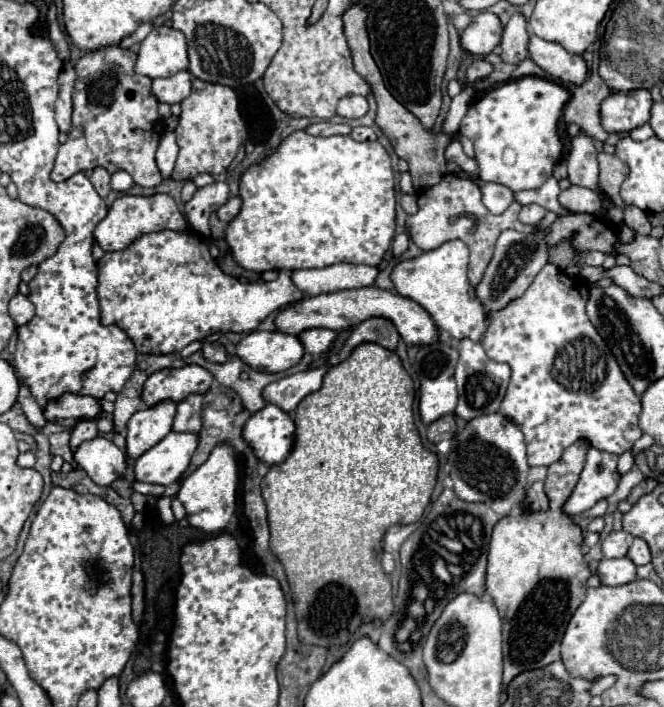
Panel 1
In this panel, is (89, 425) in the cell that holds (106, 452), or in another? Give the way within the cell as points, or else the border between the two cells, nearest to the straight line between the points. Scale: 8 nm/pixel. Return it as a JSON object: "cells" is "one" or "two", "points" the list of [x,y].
{"cells":"two","points":[[73,451],[82,442],[92,440],[92,438],[96,438],[100,434]]}

